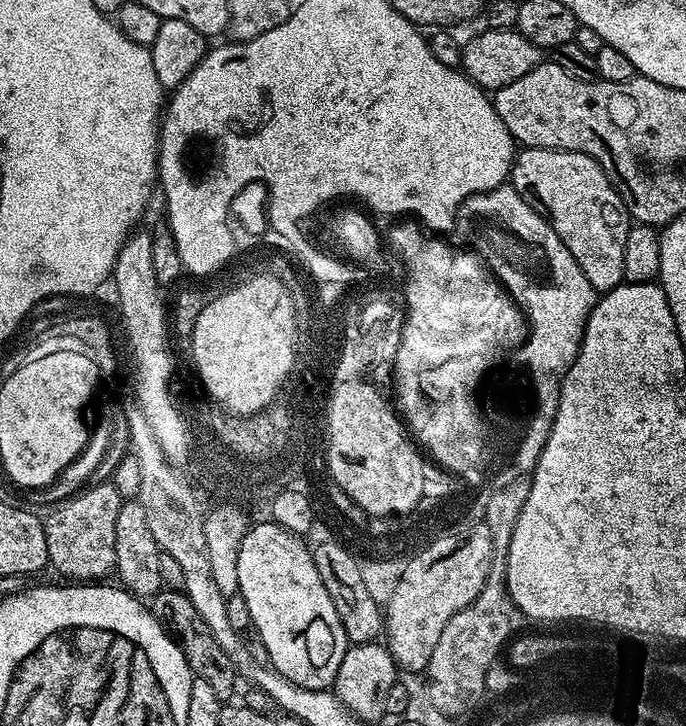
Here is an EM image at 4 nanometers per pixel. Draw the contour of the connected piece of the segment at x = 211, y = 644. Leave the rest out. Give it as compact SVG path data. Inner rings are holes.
M161 590L151 597L150 607L157 622L180 645L193 677L196 676L210 682L211 689L215 691L220 701L231 701L228 699L231 698L232 691L236 688L238 669L230 662L230 658L226 658L226 654L222 654L222 646L218 646L218 642L214 642L214 634L210 634L210 626L206 626L206 622L202 622L198 610L194 610L194 602L190 602L190 598L184 595L183 591Z

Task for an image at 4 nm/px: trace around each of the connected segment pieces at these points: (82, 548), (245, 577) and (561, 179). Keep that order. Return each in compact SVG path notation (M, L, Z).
M110 482L87 487L44 520L48 564L68 580L94 582L115 569L115 527L124 499Z
M275 522L253 523L238 550L238 595L250 609L251 627L254 632L256 628L261 642L264 643L264 652L268 655L267 663L278 674L282 674L282 678L298 686L310 690L328 690L336 683L338 666L342 666L342 658L348 653L350 643L342 623L338 620L330 595L322 584L312 551L299 535L288 532Z
M521 147L512 161L510 183L532 208L548 217L554 234L574 254L574 262L582 266L582 274L597 294L625 283L622 261L630 227L628 208L594 158L581 152L557 152L555 148Z

